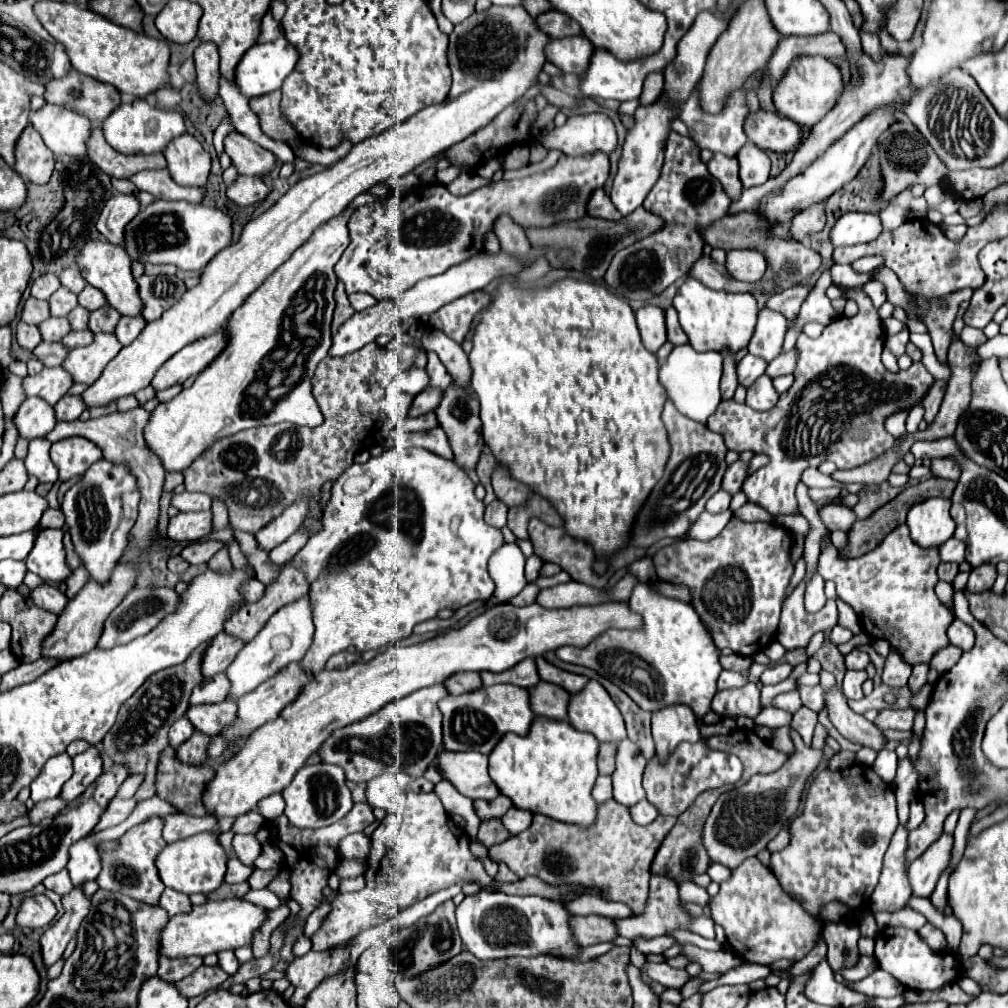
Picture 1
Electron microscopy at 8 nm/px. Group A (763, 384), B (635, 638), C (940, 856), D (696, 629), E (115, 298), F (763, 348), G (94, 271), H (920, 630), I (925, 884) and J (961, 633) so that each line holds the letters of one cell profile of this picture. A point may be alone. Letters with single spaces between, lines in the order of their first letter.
A
B D
C I
E G
F
H
J

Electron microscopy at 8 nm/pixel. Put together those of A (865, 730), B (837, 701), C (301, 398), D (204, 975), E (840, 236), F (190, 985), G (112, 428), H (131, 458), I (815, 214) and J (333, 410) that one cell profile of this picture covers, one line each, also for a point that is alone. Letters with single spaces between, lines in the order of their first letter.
A B
C
D F
E
G H
I
J

